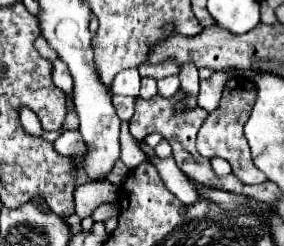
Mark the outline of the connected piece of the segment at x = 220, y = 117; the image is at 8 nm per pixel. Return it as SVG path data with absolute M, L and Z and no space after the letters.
M230 78L224 86L224 94L220 100L220 108L212 114L208 114L208 118L204 120L200 132L198 132L198 152L206 158L214 158L220 156L224 160L230 162L234 176L238 176L244 184L260 184L266 182L266 176L254 166L252 156L250 156L250 148L248 142L244 138L244 124L252 112L252 106L256 102L256 86L252 80L244 80L244 78Z

